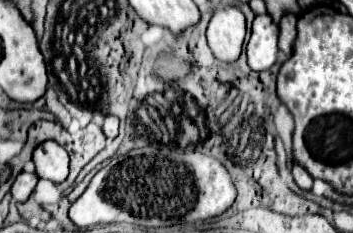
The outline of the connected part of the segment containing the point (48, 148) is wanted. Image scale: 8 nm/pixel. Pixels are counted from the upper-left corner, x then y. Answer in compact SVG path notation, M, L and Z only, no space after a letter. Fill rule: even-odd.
M45 141L37 145L33 151L33 163L35 163L35 173L39 179L61 183L69 175L69 155L55 141Z

